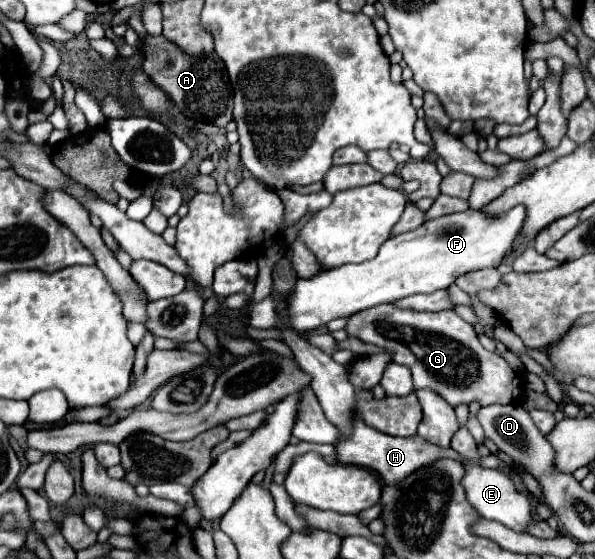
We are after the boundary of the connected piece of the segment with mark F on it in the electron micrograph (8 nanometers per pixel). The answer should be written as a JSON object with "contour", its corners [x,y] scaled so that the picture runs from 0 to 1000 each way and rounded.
{"contour":[[[867,367],[847,385],[820,385],[797,374],[746,385],[709,399],[699,413],[652,428],[622,467],[585,470],[578,478],[538,485],[521,499],[501,499],[481,546],[491,585],[504,596],[528,592],[558,571],[588,567],[598,556],[639,542],[662,542],[686,528],[750,517],[780,488],[837,478],[861,453],[864,431],[877,417],[881,392],[881,367]]]}

